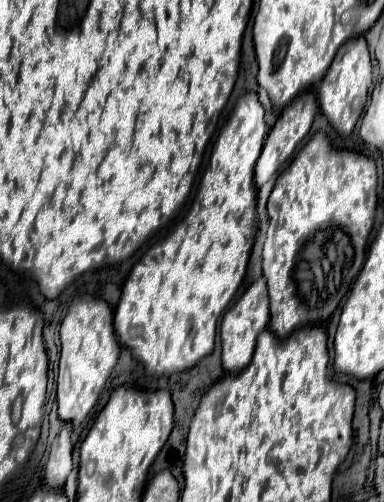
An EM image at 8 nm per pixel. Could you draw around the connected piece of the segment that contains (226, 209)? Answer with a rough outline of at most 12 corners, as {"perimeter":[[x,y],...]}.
{"perimeter":[[243,94],[191,210],[133,266],[115,334],[147,374],[209,356],[257,234]]}

